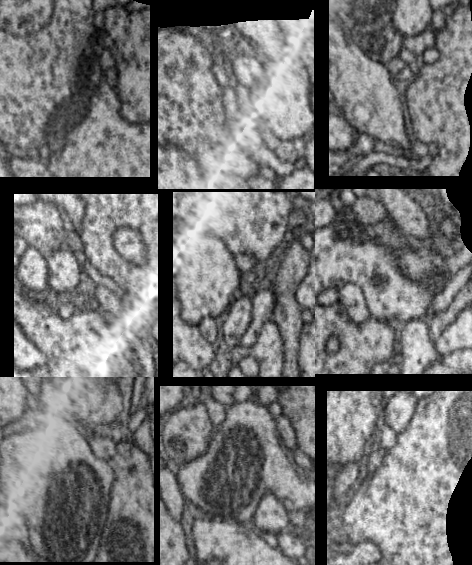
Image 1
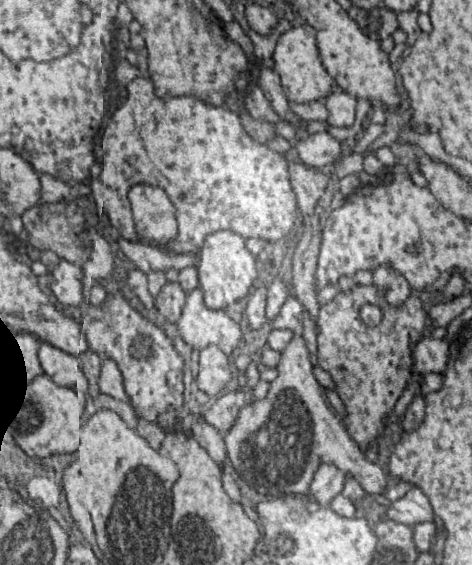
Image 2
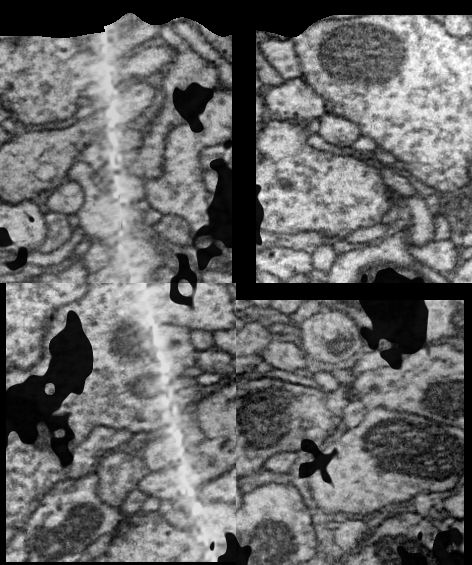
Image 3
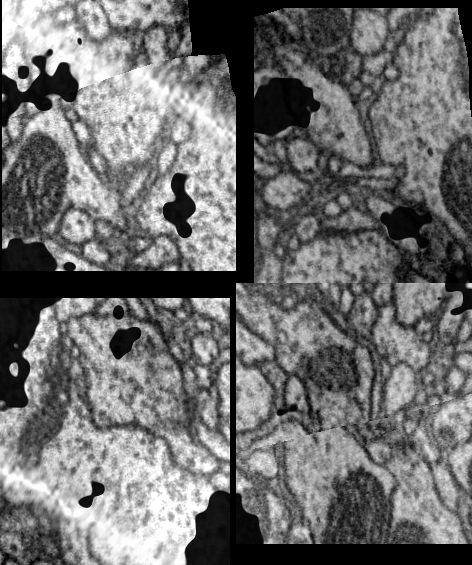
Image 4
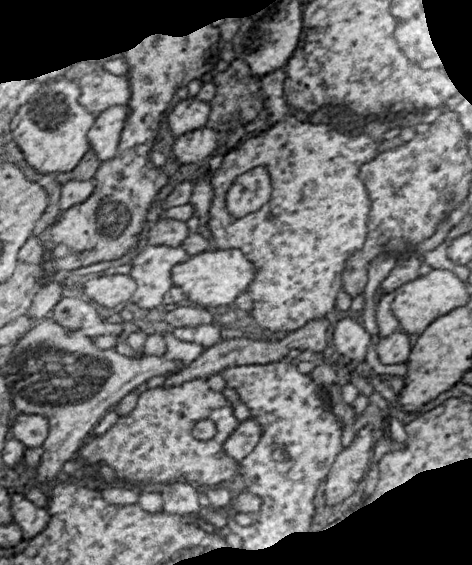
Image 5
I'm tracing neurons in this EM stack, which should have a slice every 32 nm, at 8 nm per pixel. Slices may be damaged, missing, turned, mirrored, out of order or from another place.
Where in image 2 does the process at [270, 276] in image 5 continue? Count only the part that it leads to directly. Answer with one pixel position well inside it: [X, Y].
[220, 179]

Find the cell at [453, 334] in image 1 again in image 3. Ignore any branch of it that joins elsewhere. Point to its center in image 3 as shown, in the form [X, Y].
[281, 53]

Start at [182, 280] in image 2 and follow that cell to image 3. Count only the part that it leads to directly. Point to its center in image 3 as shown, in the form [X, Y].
[203, 339]

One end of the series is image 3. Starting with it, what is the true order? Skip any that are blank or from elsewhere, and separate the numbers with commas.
3, 1, 4, 5, 2

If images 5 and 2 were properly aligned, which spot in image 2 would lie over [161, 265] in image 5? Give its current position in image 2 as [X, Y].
[202, 315]

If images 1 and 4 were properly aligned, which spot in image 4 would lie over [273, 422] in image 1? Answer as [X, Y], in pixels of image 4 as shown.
[72, 132]

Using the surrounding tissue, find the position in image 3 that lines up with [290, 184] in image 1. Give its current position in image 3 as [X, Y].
[93, 229]

